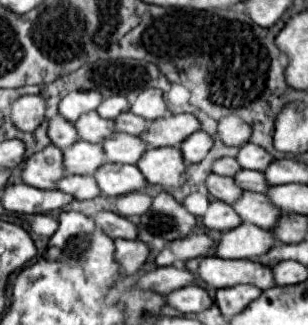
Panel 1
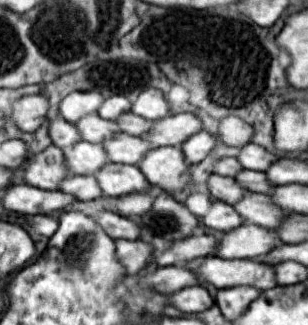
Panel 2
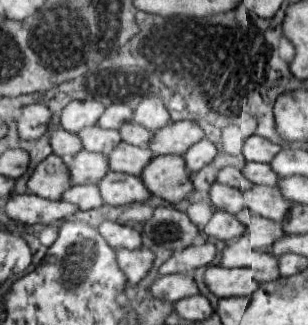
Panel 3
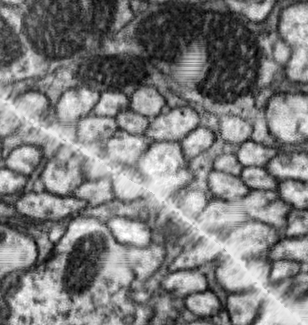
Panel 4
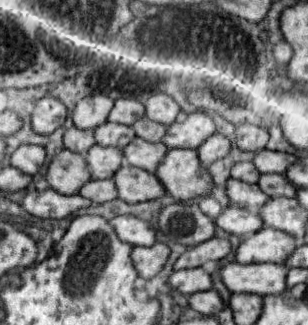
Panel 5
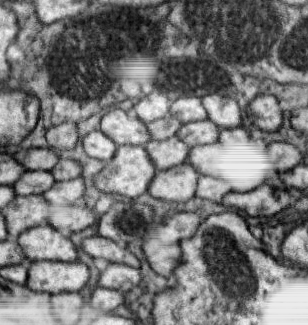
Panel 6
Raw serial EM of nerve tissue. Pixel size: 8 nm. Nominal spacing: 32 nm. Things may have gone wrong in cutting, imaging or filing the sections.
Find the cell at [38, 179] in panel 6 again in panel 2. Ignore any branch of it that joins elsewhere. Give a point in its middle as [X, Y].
[253, 181]

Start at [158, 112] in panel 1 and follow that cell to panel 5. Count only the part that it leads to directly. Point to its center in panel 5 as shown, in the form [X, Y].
[162, 109]

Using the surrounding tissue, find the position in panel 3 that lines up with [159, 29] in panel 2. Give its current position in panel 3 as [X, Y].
[158, 38]

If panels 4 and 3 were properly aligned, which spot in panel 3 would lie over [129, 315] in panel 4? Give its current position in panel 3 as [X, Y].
[122, 320]

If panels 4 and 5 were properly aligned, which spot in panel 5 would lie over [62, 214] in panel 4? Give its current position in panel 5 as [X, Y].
[64, 213]

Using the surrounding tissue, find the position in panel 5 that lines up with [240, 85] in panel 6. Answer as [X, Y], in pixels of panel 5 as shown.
[75, 88]

